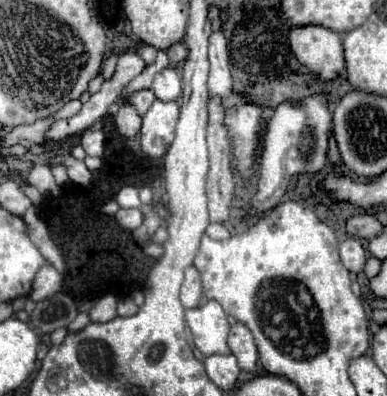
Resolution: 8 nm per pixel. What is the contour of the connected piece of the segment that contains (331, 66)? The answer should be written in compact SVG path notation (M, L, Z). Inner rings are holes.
M292 27L290 47L296 59L324 81L332 81L346 71L342 37L326 27Z

